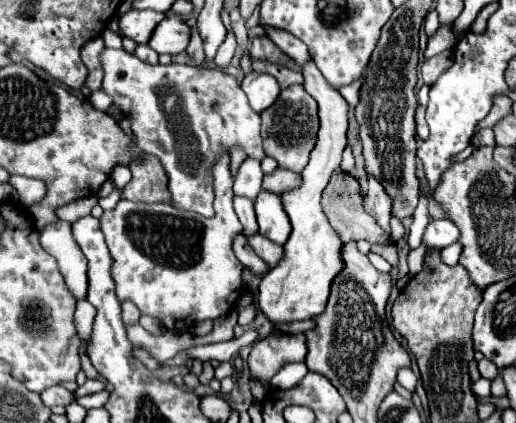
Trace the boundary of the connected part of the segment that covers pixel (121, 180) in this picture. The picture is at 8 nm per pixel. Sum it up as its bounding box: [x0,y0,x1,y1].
[111,167,131,191]

